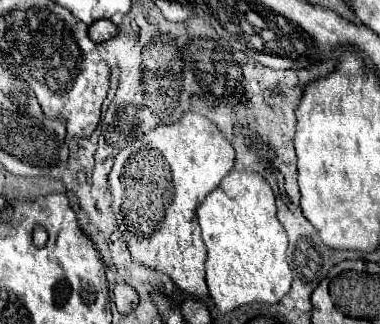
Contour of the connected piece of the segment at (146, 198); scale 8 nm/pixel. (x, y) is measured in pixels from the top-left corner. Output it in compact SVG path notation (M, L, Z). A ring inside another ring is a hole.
M188 111L176 123L156 125L154 129L134 139L116 155L110 173L110 189L114 199L112 209L116 219L120 221L120 229L124 231L132 257L138 259L142 265L170 275L170 279L180 289L188 291L196 299L204 299L208 295L208 287L204 281L206 247L202 243L196 209L206 199L206 195L216 189L220 181L232 171L234 157L234 147L226 139L226 135L206 117Z

